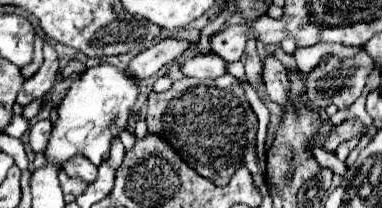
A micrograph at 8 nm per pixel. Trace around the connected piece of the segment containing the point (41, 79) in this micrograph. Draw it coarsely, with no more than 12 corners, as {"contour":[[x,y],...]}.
{"contour":[[48,44],[40,70],[22,84],[16,102],[26,106],[54,86],[58,54]]}

